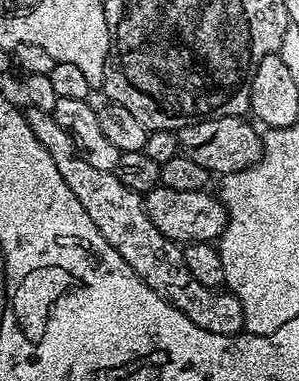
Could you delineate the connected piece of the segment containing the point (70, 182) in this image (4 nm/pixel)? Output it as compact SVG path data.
M27 107L25 109L28 126L32 126L32 134L48 154L52 154L52 162L56 162L56 170L60 170L60 178L68 185L68 190L76 194L80 206L88 210L88 218L96 225L96 230L104 234L108 246L136 270L136 274L160 298L167 300L176 310L180 310L200 330L208 330L212 334L228 334L237 336L243 331L242 307L235 296L231 296L229 291L215 290L196 282L196 278L190 276L188 266L182 257L182 248L175 244L173 240L166 240L152 226L152 218L148 218L146 205L143 197L139 193L128 190L124 182L114 172L108 170L96 170L96 166L84 162L82 155L76 150L72 138L68 138L68 130L60 127L60 122L56 122L53 112L45 112L39 108Z

